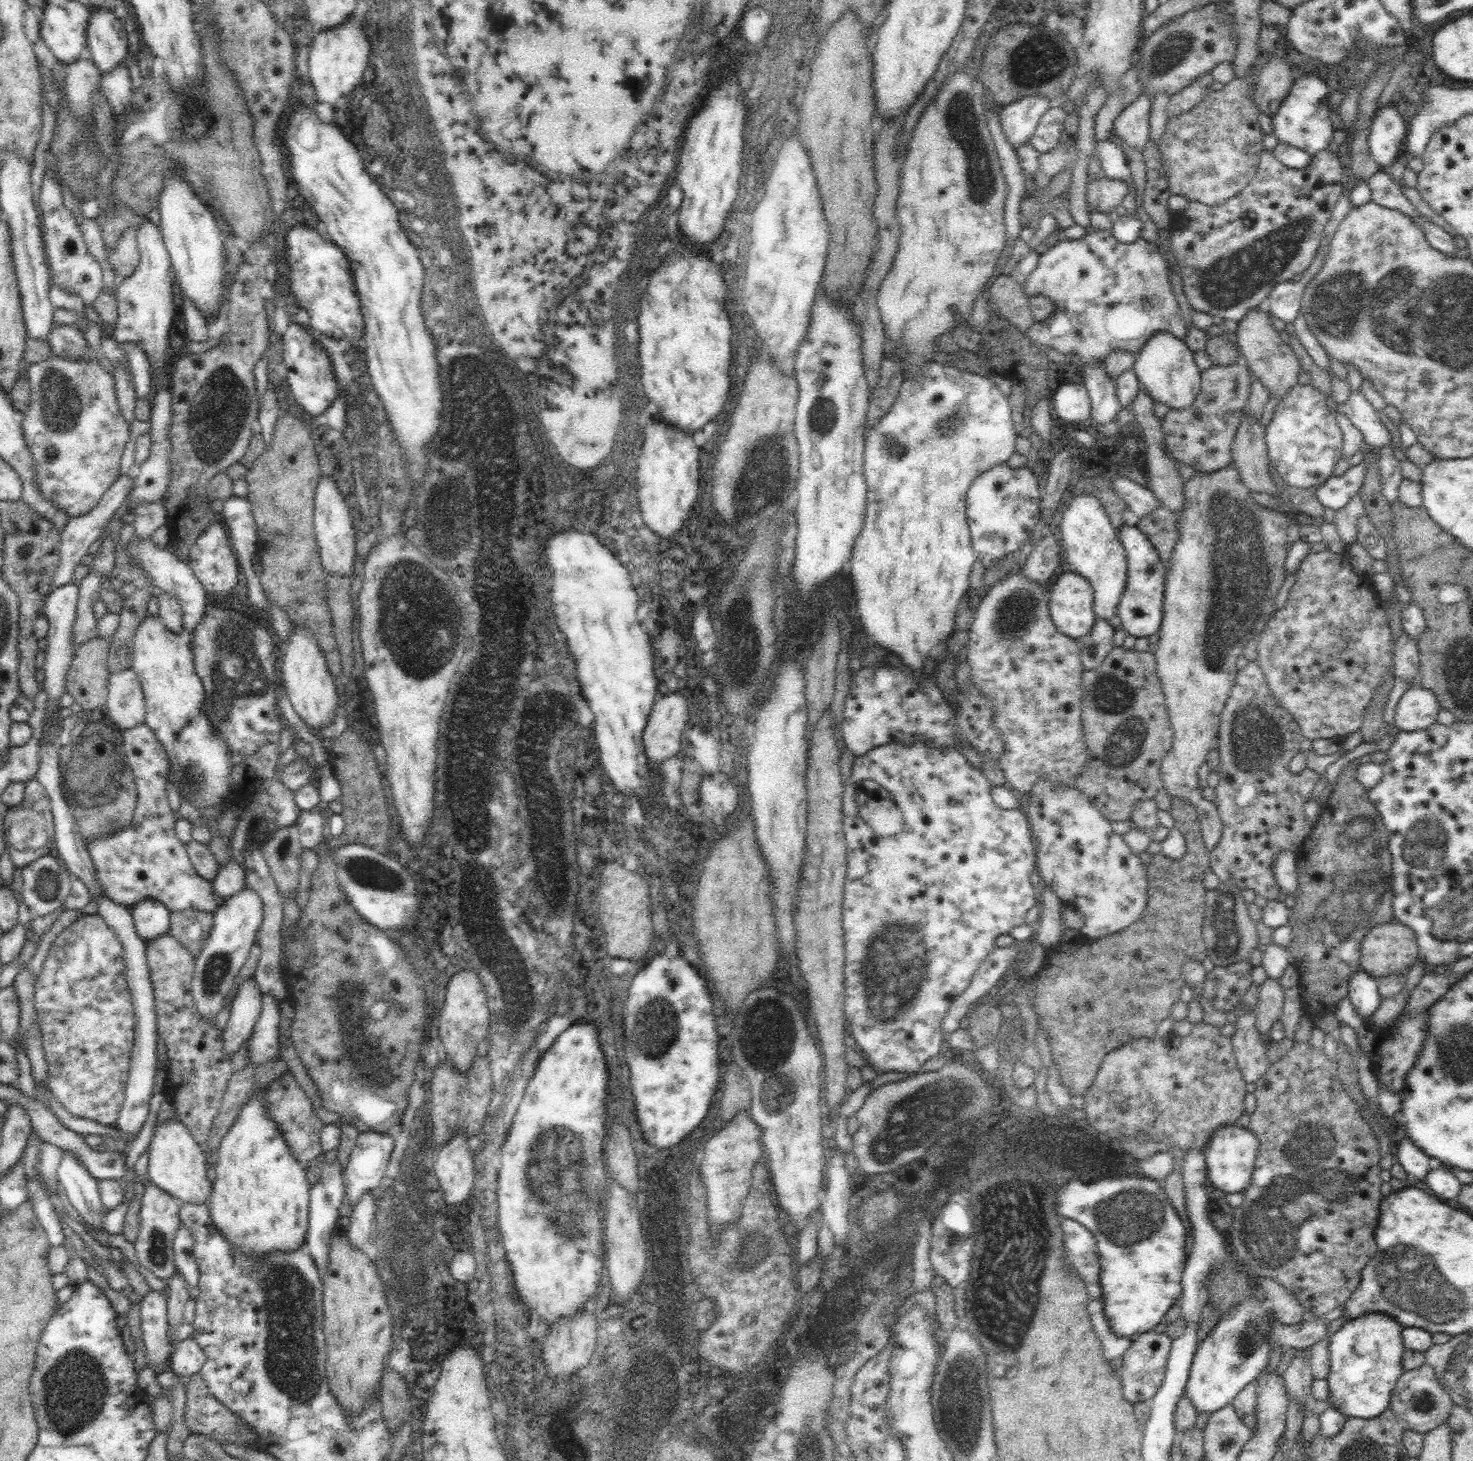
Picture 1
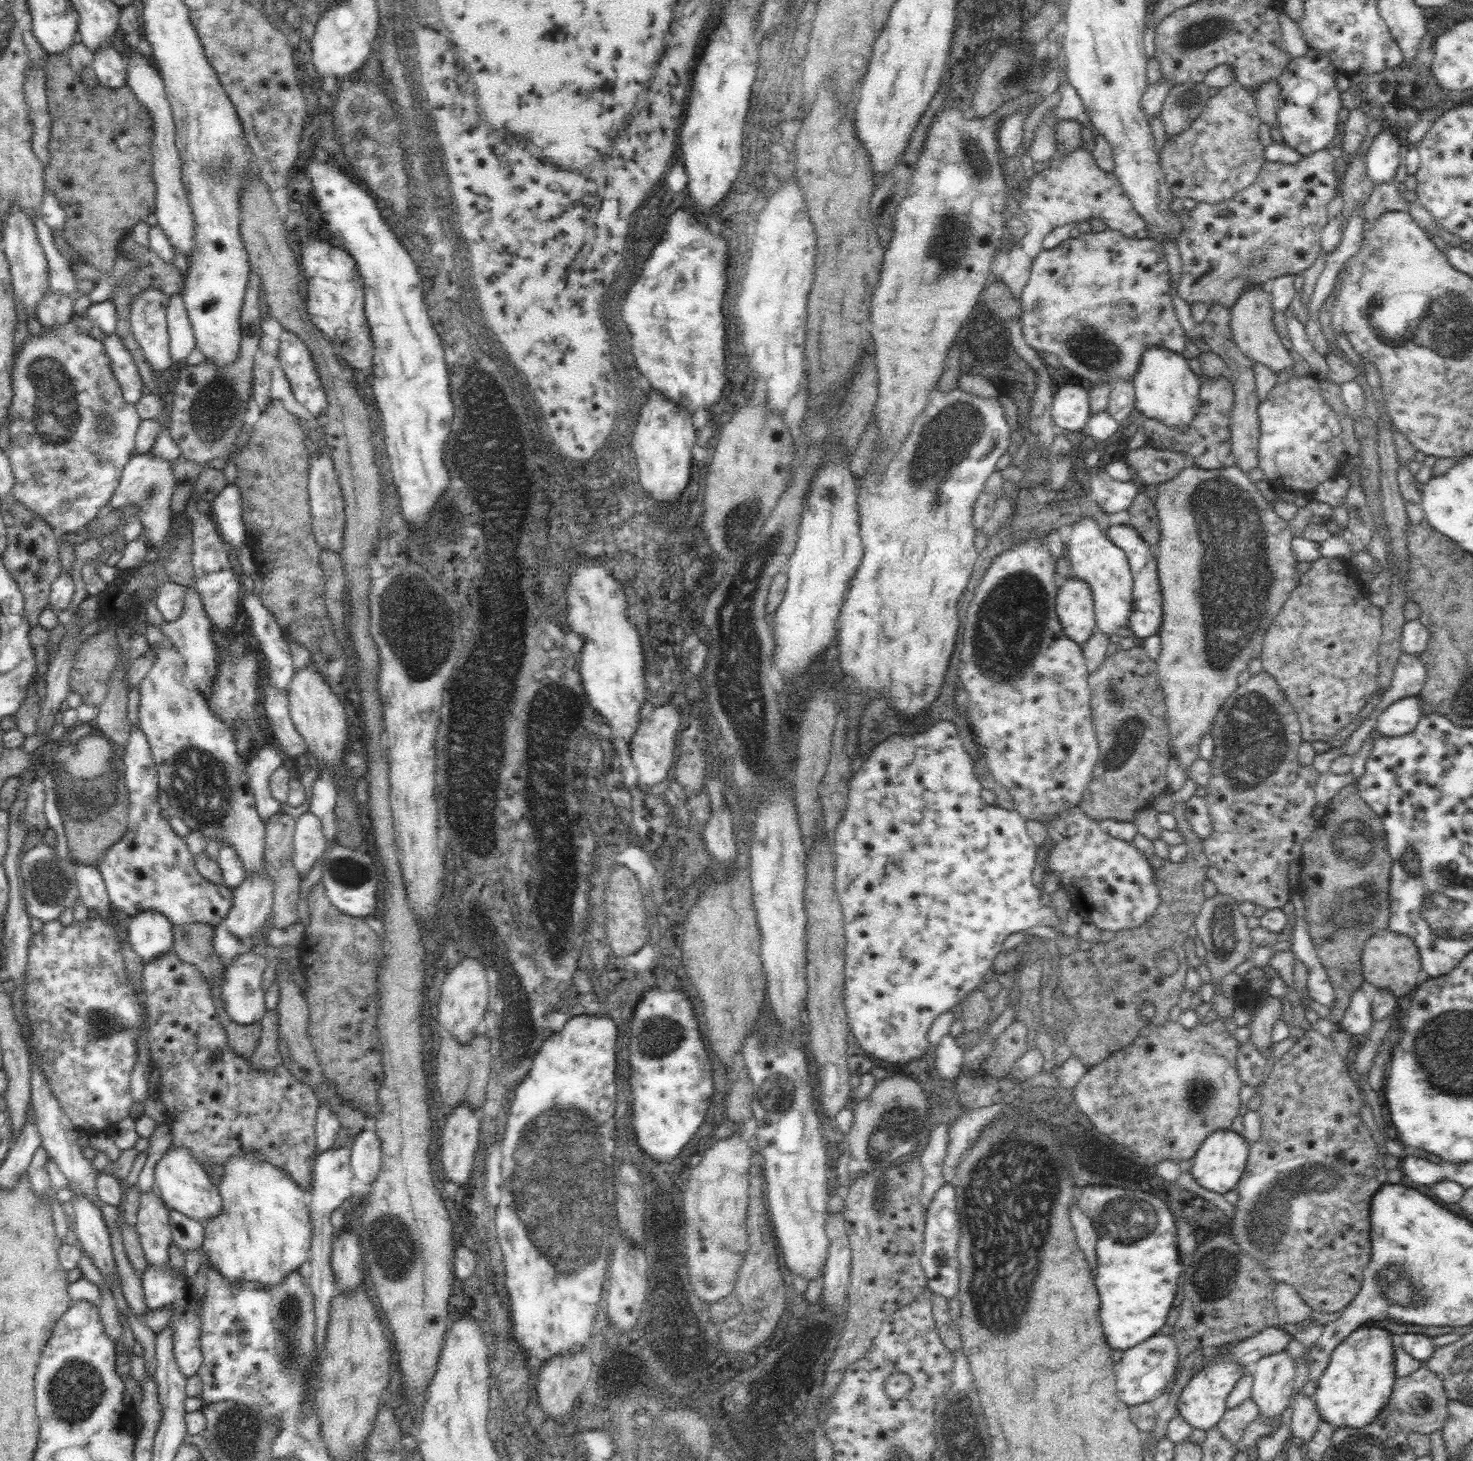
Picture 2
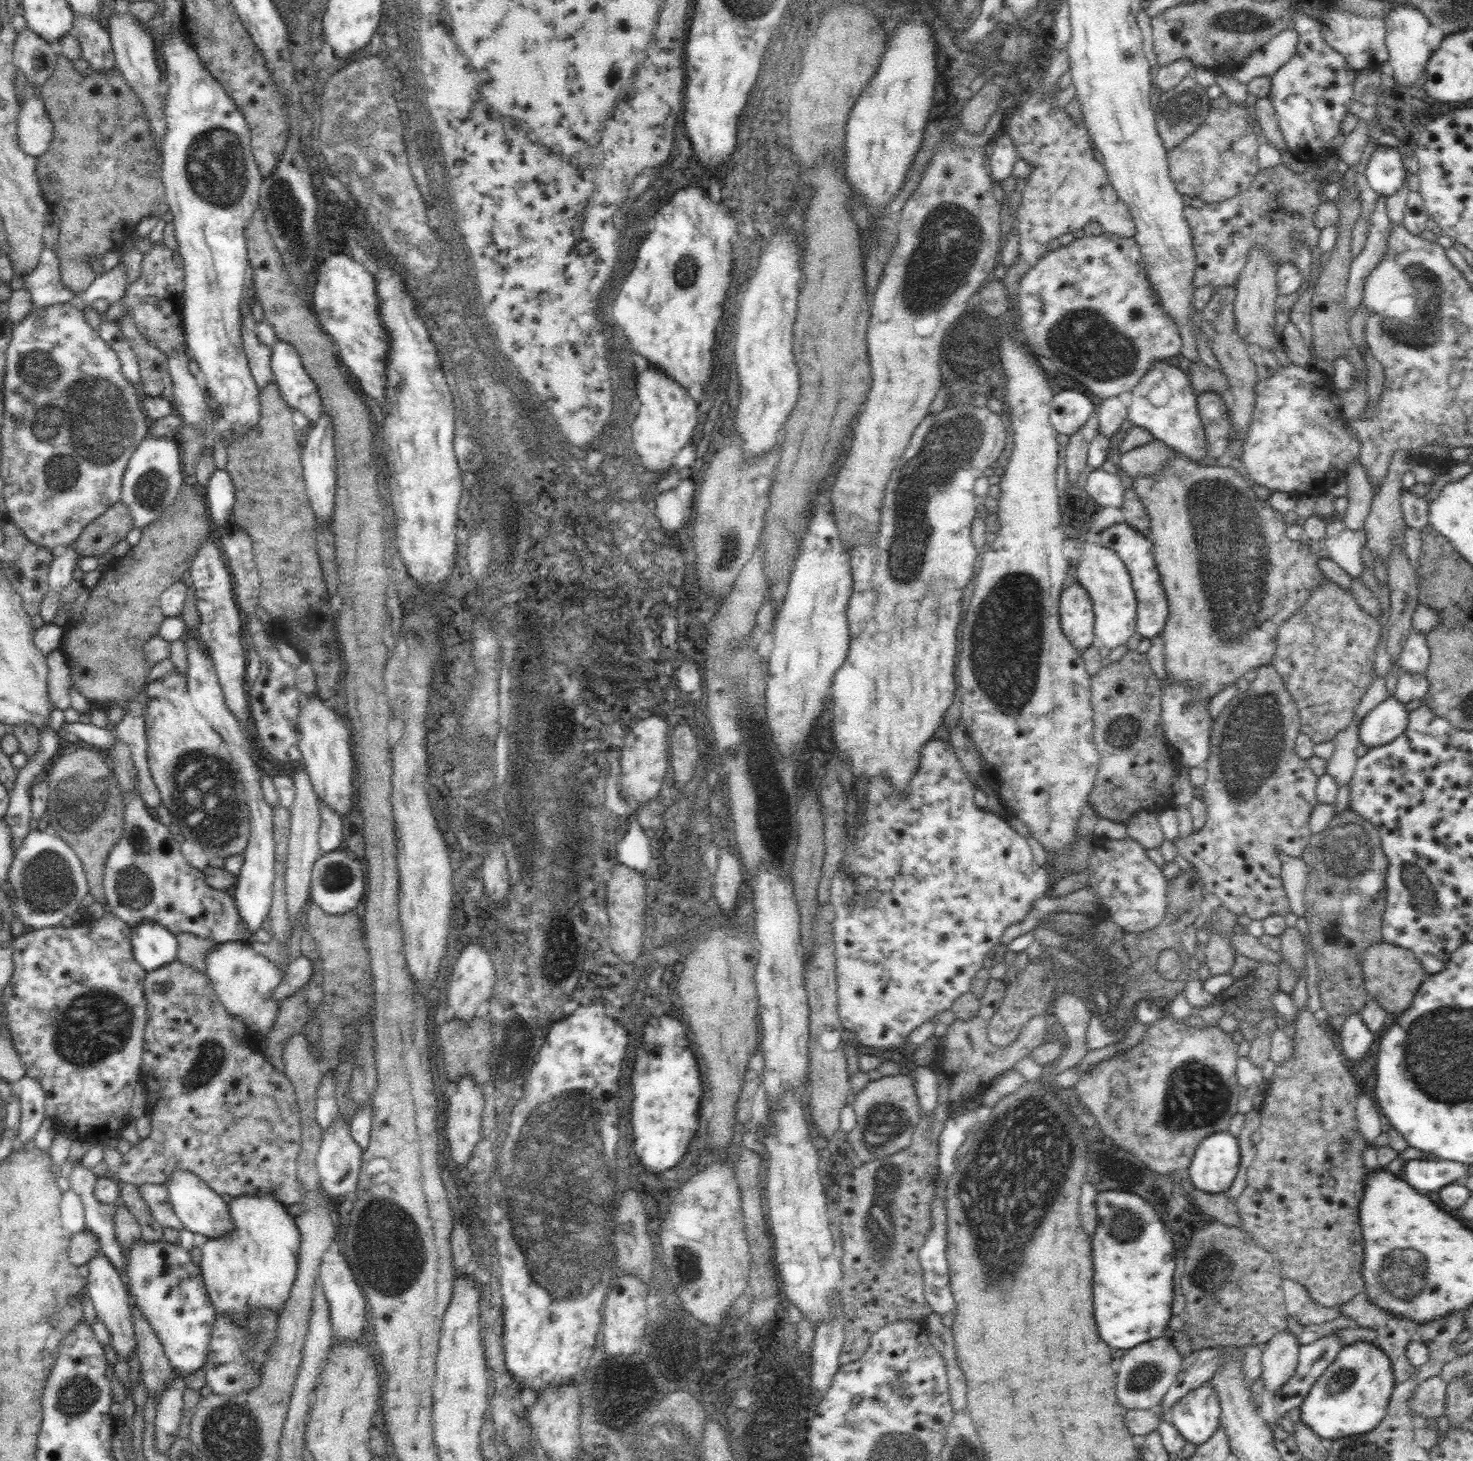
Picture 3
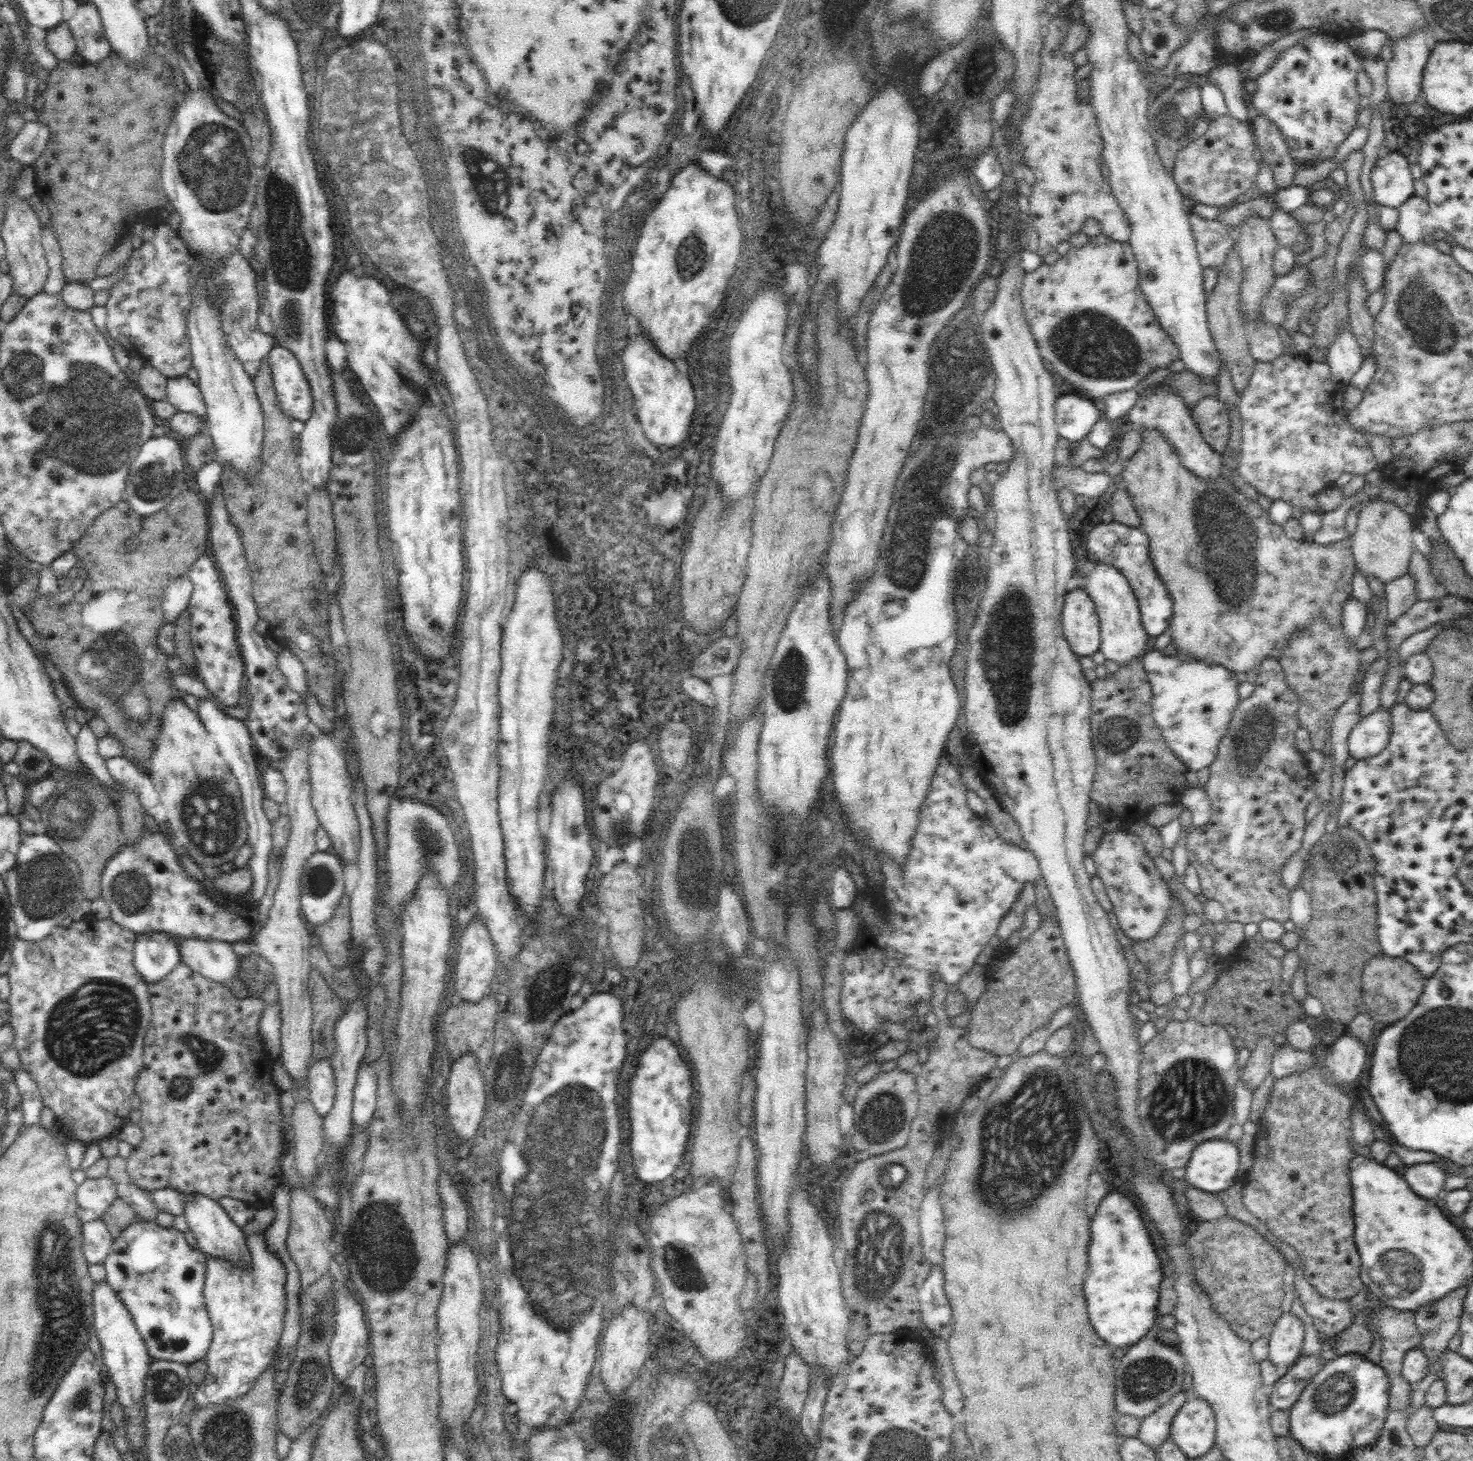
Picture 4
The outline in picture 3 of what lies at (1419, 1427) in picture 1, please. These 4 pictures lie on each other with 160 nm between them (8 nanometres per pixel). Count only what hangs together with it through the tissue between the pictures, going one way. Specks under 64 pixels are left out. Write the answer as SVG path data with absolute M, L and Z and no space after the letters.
M1440 1375L1433 1376L1415 1390L1409 1403L1413 1410L1413 1416L1419 1421L1420 1418L1436 1419L1445 1412L1445 1396L1447 1383Z

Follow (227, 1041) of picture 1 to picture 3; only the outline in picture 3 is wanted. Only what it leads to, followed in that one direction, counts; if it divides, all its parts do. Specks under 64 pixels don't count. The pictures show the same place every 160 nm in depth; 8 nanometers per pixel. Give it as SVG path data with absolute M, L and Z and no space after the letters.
M226 941L218 943L205 954L205 970L213 991L225 1006L228 1014L242 1018L250 1033L260 1033L265 1038L276 1022L279 1003L273 998L283 974L268 957L258 954L249 942Z

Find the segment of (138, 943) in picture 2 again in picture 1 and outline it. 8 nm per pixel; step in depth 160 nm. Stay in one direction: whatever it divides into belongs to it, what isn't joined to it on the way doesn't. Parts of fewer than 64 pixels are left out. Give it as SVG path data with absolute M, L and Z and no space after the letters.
M144 899L133 907L135 929L145 941L154 940L169 932L171 910L168 910L159 900Z

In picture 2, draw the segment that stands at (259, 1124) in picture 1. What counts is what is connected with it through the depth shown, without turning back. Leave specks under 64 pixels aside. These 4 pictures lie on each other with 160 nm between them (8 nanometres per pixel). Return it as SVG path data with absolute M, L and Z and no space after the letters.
M244 1149L239 1156L231 1156L225 1166L222 1166L218 1188L222 1209L220 1215L208 1219L204 1226L204 1242L200 1251L226 1281L256 1281L264 1287L276 1287L284 1281L284 1276L309 1259L312 1223L303 1200L305 1191L286 1171L276 1168L275 1164L270 1164L267 1160L257 1160L253 1150Z

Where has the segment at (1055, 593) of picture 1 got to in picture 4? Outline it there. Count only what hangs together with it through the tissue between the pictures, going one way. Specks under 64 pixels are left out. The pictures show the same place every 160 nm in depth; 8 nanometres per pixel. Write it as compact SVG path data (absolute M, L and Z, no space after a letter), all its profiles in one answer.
M1084 589L1067 591L1061 616L1064 636L1080 657L1099 650L1101 632L1095 604Z

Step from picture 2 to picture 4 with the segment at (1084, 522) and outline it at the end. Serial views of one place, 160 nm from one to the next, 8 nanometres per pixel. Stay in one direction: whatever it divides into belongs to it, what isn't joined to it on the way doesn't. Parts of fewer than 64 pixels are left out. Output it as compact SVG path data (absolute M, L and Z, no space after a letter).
M1098 562L1088 577L1086 592L1094 601L1099 618L1101 643L1099 651L1108 660L1117 662L1119 666L1126 666L1133 658L1144 654L1149 634L1141 623L1141 612L1136 595L1129 585L1128 579L1111 564Z

